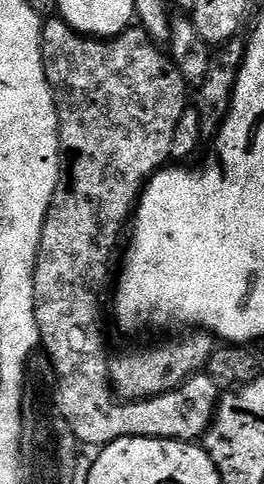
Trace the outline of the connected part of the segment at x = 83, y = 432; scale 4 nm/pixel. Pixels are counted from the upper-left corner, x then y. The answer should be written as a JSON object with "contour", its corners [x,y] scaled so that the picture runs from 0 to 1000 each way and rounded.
{"contour":[[[186,39],[155,56],[155,103],[170,116],[170,153],[216,215],[231,360],[163,461],[125,574],[155,721],[186,736],[216,777],[208,843],[311,921],[394,924],[485,903],[742,913],[773,905],[822,851],[830,806],[814,789],[788,775],[750,775],[708,783],[663,808],[561,820],[553,829],[455,826],[413,783],[420,738],[398,731],[398,696],[367,665],[383,638],[352,607],[367,589],[413,572],[413,529],[439,519],[458,479],[470,473],[477,479],[549,382],[644,339],[663,262],[678,262],[678,246],[693,246],[708,223],[708,171],[652,116],[530,56],[492,56],[443,76],[371,81],[295,68],[246,43]]]}

